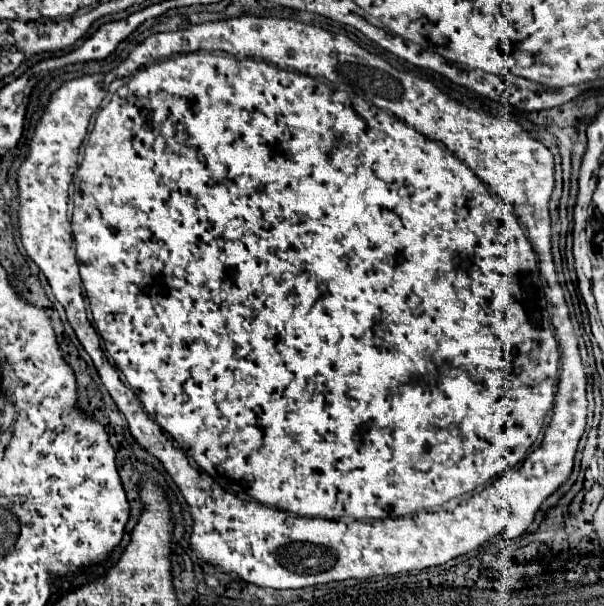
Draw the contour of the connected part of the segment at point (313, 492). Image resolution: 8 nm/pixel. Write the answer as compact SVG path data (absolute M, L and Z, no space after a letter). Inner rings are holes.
M240 16L240 18L230 18L230 20L222 20L222 22L206 22L206 24L196 24L196 26L190 26L190 28L186 28L186 30L176 30L176 32L164 32L164 34L154 34L154 36L150 36L150 38L146 38L146 40L144 40L144 42L142 42L142 44L138 44L138 46L136 46L136 48L134 48L134 50L132 50L132 52L130 52L130 56L128 56L128 58L126 58L126 60L124 60L124 62L122 62L122 64L120 64L120 66L118 66L118 68L116 68L116 70L112 70L112 72L110 72L110 74L108 74L108 76L104 76L104 80L102 80L102 82L100 82L100 84L88 84L88 86L92 86L92 88L86 88L86 78L76 78L76 80L70 80L70 82L64 82L64 84L62 84L62 86L60 86L60 90L56 90L56 92L54 92L54 94L52 94L52 98L50 98L50 102L48 102L48 106L46 106L46 112L44 112L44 116L42 116L42 120L40 120L40 124L38 124L38 126L36 126L36 132L34 132L34 138L32 138L32 142L30 142L30 154L28 154L28 158L26 158L26 160L24 160L24 164L22 164L22 166L20 166L20 170L18 170L18 186L20 186L20 212L18 212L18 218L20 218L20 236L22 236L22 244L24 244L24 250L26 250L26 254L28 254L28 256L30 256L30 258L32 258L32 260L34 260L34 262L36 262L36 264L38 264L38 268L40 268L40 270L42 270L42 272L44 272L44 276L46 276L46 278L48 278L48 282L50 282L50 286L52 286L52 292L54 292L54 296L56 296L56 300L58 300L58 302L60 302L60 304L62 304L62 306L64 306L64 310L66 310L66 316L68 316L68 322L70 322L70 326L72 326L72 328L74 328L74 332L76 332L76 336L78 336L78 340L80 340L80 344L82 344L82 346L84 346L84 350L86 350L86 352L88 352L88 354L90 354L90 358L92 358L92 362L94 362L94 366L96 366L96 370L98 370L98 374L100 374L100 378L102 378L102 382L104 382L104 386L106 386L106 388L108 388L108 392L110 392L110 396L112 396L112 398L114 398L114 402L116 402L116 406L118 406L118 410L120 410L120 412L122 412L122 414L124 414L124 416L126 416L126 420L128 420L128 426L130 426L130 432L132 432L132 436L134 436L134 440L136 440L136 442L138 442L138 444L140 444L140 446L144 446L144 448L146 448L146 450L148 450L148 452L150 452L150 454L154 454L154 456L156 456L156 458L158 458L158 460L160 460L160 462L162 462L162 464L164 464L164 468L166 468L166 472L168 472L168 474L170 474L170 476L172 476L172 480L174 480L174 482L176 482L176 484L178 484L178 488L180 488L180 492L182 492L182 494L184 494L184 498L186 498L186 502L188 502L188 506L190 506L190 512L192 512L192 518L194 518L194 526L192 526L192 528L194 528L194 530L192 530L192 536L190 536L190 544L192 544L192 548L194 548L194 550L196 550L196 554L198 554L198 556L200 556L200 558L202 558L202 560L206 560L206 562L210 562L210 564L214 564L214 566L218 566L218 568L222 568L222 570L224 570L224 572L236 572L236 574L238 574L238 576L240 576L240 578L242 578L242 580L246 580L246 582L252 582L252 584L258 584L258 586L268 586L268 588L306 588L306 586L316 586L316 584L326 584L326 582L332 582L332 581L343 581L343 580L348 580L348 579L351 579L351 578L354 578L354 579L358 579L358 580L366 580L366 579L370 579L370 578L372 578L372 576L384 576L384 574L400 574L400 572L410 572L410 570L424 570L424 568L432 568L432 566L440 566L440 564L446 564L446 562L448 562L448 560L452 560L452 558L458 558L458 556L462 556L462 554L466 554L466 552L472 552L472 550L474 550L474 534L476 534L476 538L482 538L482 534L484 534L484 540L486 540L486 534L488 534L488 540L492 540L492 538L494 538L494 536L498 536L498 534L502 534L502 532L507 532L507 538L508 538L508 539L511 539L511 540L512 540L512 539L517 539L517 538L519 538L519 537L521 537L521 536L522 536L522 535L523 535L523 534L524 534L524 532L526 532L526 528L528 528L528 526L530 526L530 524L532 524L532 522L534 522L534 518L536 518L536 512L538 512L538 510L540 510L540 506L542 506L542 502L544 502L544 500L546 500L546 498L548 498L548 496L550 496L550 494L554 494L554 492L556 492L556 490L558 490L558 488L560 488L560 486L562 486L562 484L564 484L564 482L566 482L566 480L568 480L568 478L570 478L570 474L572 474L572 464L574 464L574 454L576 454L576 446L578 446L578 440L580 440L580 436L582 436L582 434L584 434L584 426L586 426L586 374L584 374L584 366L582 366L582 360L580 360L580 352L578 352L578 341L577 341L577 339L576 339L576 336L574 336L574 328L573 328L573 324L572 324L572 322L571 322L571 319L570 319L570 314L569 314L569 309L568 309L568 306L567 306L567 304L566 304L566 300L564 300L564 294L562 294L562 288L560 288L560 282L558 282L558 274L557 274L557 273L556 273L556 268L555 268L555 265L554 265L554 260L552 260L552 251L551 251L551 219L550 219L550 212L548 212L548 202L550 202L550 196L552 196L552 190L554 190L554 162L552 162L552 154L550 154L550 150L548 150L548 148L546 148L546 146L544 146L544 144L542 144L542 142L538 142L538 140L534 140L534 138L530 138L530 134L528 134L528 132L526 132L526 130L524 130L524 128L522 128L522 126L518 126L518 124L516 124L516 122L514 122L514 120L512 120L512 117L511 117L511 116L510 116L510 115L508 115L508 114L505 114L505 115L497 115L497 116L488 116L488 114L484 114L484 112L476 112L476 110L470 110L470 108L466 108L466 106L462 106L462 104L458 104L458 102L454 102L454 100L450 100L450 98L448 98L448 96L444 96L444 94L442 94L442 92L440 92L440 90L438 90L438 88L436 88L436 86L434 86L434 84L433 84L433 83L432 83L432 82L431 82L431 81L429 81L429 80L424 80L424 78L423 78L423 77L421 77L421 76L419 76L419 75L417 75L417 74L415 74L415 73L410 73L410 72L400 72L400 70L396 70L396 68L392 68L392 66L390 66L390 64L388 64L388 62L386 62L386 60L382 60L382 58L380 58L380 56L376 56L376 54L370 54L370 52L368 52L368 50L364 50L364 48L360 48L360 46L358 46L358 44L356 44L356 42L352 42L352 40L350 40L350 38L348 38L348 36L342 36L342 34L330 34L330 32L326 32L326 30L322 30L322 28L318 28L318 26L308 26L308 24L300 24L300 22L294 22L294 20L280 20L280 18L256 18L256 16ZM130 74L132 74L132 78L130 78L130 82L126 82L126 84L124 84L124 86L122 86L122 88L118 88L118 92L116 92L116 94L115 94L115 95L114 95L114 97L113 97L113 98L112 98L112 100L111 100L111 101L110 101L110 103L109 103L109 104L108 104L108 105L107 105L107 106L106 106L106 107L105 107L105 108L103 108L103 109L102 109L102 110L101 110L101 111L100 111L100 112L99 112L99 113L98 113L98 115L97 115L97 117L96 117L96 121L95 121L95 125L94 125L94 130L92 130L92 134L90 134L90 140L88 140L88 144L86 144L86 148L84 148L84 158L82 158L82 164L80 164L80 168L78 168L78 160L79 160L79 159L78 159L78 158L79 158L79 150L80 150L80 147L81 147L81 146L82 146L82 140L84 140L84 139L85 139L85 136L86 136L86 135L87 135L87 133L88 133L88 126L89 126L89 124L90 124L90 118L92 118L92 114L94 114L94 110L98 110L98 106L100 106L100 104L102 104L102 98L104 98L104 96L102 96L102 94L106 94L106 90L108 90L108 84L110 84L110 82L112 82L112 80L118 80L118 78L124 78L124 76L130 76ZM314 78L324 78L324 80L328 80L328 82L330 82L330 84L332 84L332 86L334 86L334 88L338 88L338 90L334 90L334 88L332 88L332 86L328 86L328 84L324 84L324 82L318 82L318 80L314 80ZM360 92L362 92L362 96L364 96L364 100L366 100L366 102L364 102L364 100L362 100L362 116L360 116L360 114L358 114L358 112L356 112L356 108L354 108L354 106L352 106L352 102L354 102L354 100L352 100L352 98L360 98ZM72 176L74 176L74 212L72 212L72 229L71 229L71 221L70 221L70 218L69 218L69 215L68 215L68 201L69 201L69 195L68 195L68 188L69 188L69 186L70 186L70 182L72 182ZM541 277L543 277L543 278L544 278L544 280L547 280L547 283L546 283L546 284L547 284L547 296L548 296L548 297L547 297L547 299L545 299L545 302L544 302L544 299L543 299L543 298L542 298L542 297L543 297L543 296L542 296L542 294L541 294L541 289L540 289L540 286L541 286ZM84 288L86 288L86 296L88 296L88 300L90 300L90 308L92 308L92 316L94 316L94 324L96 324L96 330L98 330L98 334L100 334L100 338L102 338L102 340L104 340L104 348L106 348L106 352L108 352L108 354L110 354L110 356L112 356L112 360L114 360L114 364L116 364L116 366L113 366L113 365L112 365L112 364L110 364L110 360L108 360L108 358L106 358L106 354L105 354L105 352L104 352L104 350L102 350L102 348L100 348L100 342L98 342L98 334L96 334L96 330L94 330L94 326L93 326L93 324L92 324L92 323L91 323L91 321L90 321L90 319L89 319L89 318L88 318L88 316L87 316L87 308L86 308L86 296L85 296L85 294L84 294ZM540 304L547 304L547 308L548 308L548 309L550 309L550 312L552 312L552 324L553 324L553 327L554 327L554 334L556 334L556 340L558 340L558 344L560 344L560 345L559 345L559 346L560 346L560 347L559 347L559 349L560 349L560 353L561 353L561 355L560 355L560 354L558 354L558 344L556 344L556 340L554 340L554 334L552 334L552 330L542 330L542 322L539 322L539 321L540 321L540 320L541 320L541 319L542 319L542 311L543 311L543 308L542 308L542 306L541 306L541 305L540 305ZM560 362L561 362L561 367L562 367L562 374L560 374L560 382L558 382L558 392L556 392L556 398L554 398L554 386L556 386L556 380L558 380L558 364L560 364ZM116 368L118 368L118 370L120 370L120 372L122 372L122 374L124 374L124 376L126 376L126 382L128 382L128 384L130 384L130 386L132 386L132 388L126 388L126 384L124 384L124 382L122 382L122 378L120 378L120 374L118 374L118 370L116 370ZM552 402L554 402L554 416L552 416L552 422L550 422L550 426L548 426L548 428L546 428L546 432L544 432L544 440L542 440L542 448L536 448L536 450L534 450L534 452L532 452L532 454L530 454L530 456L528 456L528 458L526 458L526 460L524 460L524 464L522 464L522 466L520 466L520 468L514 468L514 466L516 466L516 464L518 464L518 462L520 462L520 460L522 460L522 458L524 458L524 456L526 456L526 452L528 452L528 448L530 448L530 446L532 446L532 444L534 444L534 440L536 440L536 438L538 438L538 434L540 434L540 430L542 430L542 424L544 424L544 416L546 416L546 412L548 412L548 410L550 410L550 408L552 408ZM238 494L248 494L248 496L252 496L252 498L254 498L254 500L258 500L258 502L248 502L248 500L242 500L242 498L240 498L240 496L238 496ZM462 494L466 494L466 498L460 498L460 500L456 500L456 504L454 504L454 506L450 506L450 504L446 504L446 502L448 502L448 500L452 500L452 498L458 498L458 496L462 496Z

